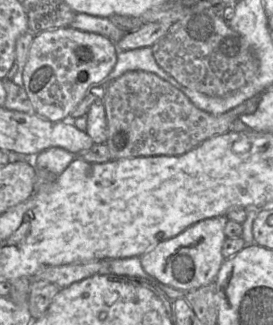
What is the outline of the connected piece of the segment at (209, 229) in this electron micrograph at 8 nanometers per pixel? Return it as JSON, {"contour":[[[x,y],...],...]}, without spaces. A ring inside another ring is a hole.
{"contour":[[[226,216],[207,218],[188,227],[178,235],[163,240],[140,256],[143,269],[164,285],[192,291],[213,282],[225,260],[222,245],[226,239]]]}

